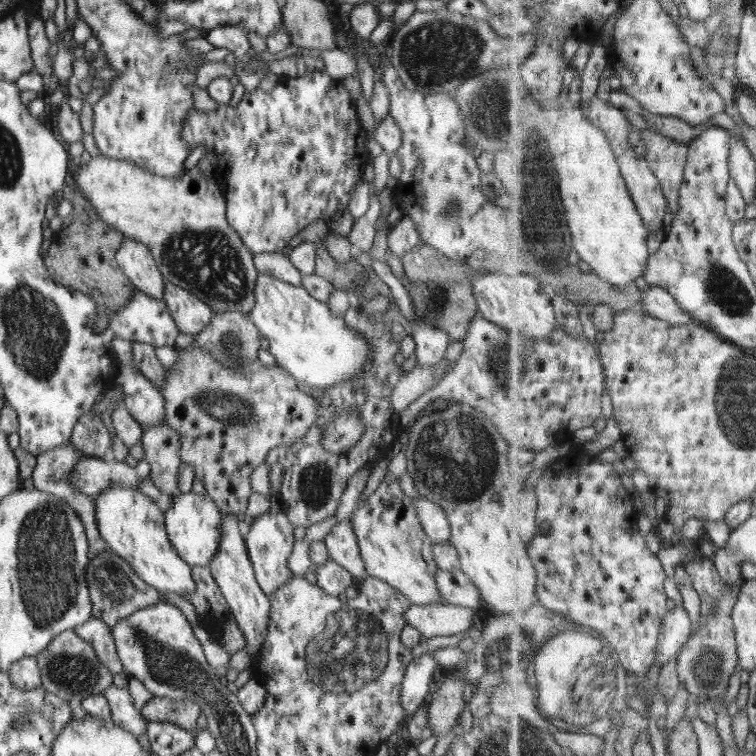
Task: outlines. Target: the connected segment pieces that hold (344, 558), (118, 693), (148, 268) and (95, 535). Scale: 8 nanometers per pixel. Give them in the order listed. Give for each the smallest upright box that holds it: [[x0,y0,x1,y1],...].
[[323,518,368,581],[102,684,148,737],[115,237,166,300],[32,443,101,544]]

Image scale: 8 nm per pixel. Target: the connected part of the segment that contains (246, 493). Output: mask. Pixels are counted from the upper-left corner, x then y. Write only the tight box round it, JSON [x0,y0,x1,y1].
[159,345,322,527]

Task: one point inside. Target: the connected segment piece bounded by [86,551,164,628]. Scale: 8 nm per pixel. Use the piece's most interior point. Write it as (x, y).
(116, 591)

